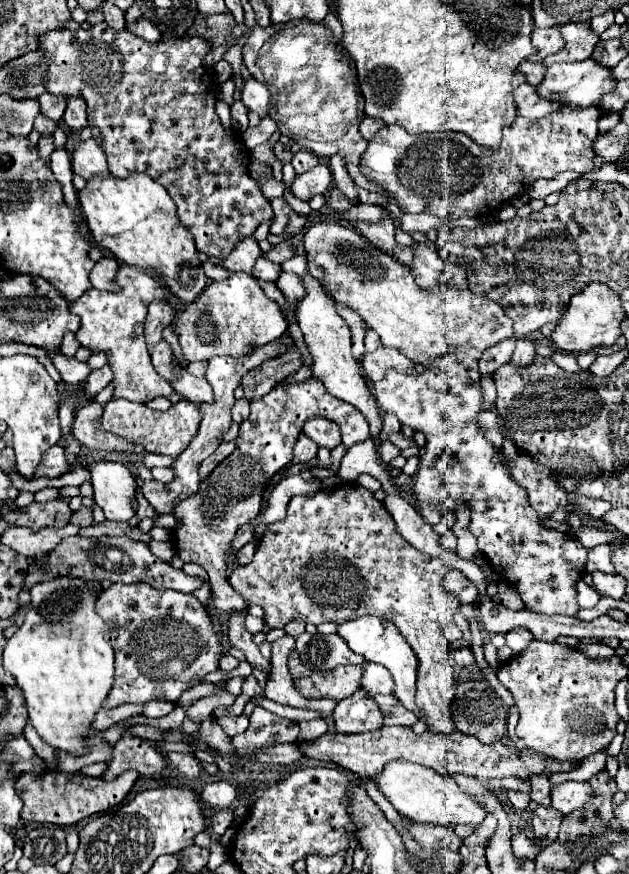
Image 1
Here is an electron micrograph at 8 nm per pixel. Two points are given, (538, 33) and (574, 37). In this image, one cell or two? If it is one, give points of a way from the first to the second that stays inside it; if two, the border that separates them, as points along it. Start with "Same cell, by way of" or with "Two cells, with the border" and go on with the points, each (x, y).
Two cells, with the border (541, 62), (547, 56), (555, 55), (557, 52), (562, 51), (564, 40), (559, 27)

